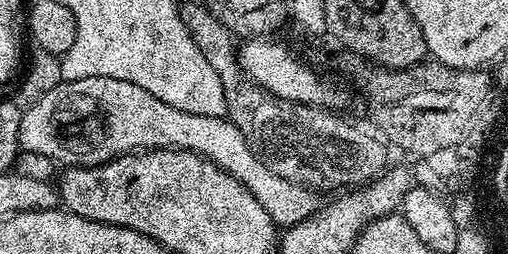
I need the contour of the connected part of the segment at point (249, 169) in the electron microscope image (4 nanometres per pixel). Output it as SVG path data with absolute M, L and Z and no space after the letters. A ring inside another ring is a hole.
M119 78L62 80L22 111L17 143L26 152L54 157L58 165L83 168L106 164L116 156L128 156L131 152L182 148L205 157L234 176L253 195L255 202L267 210L274 224L285 230L311 218L323 204L314 189L271 174L249 148L243 134L239 134L237 127L225 116L187 114L167 106L167 102L155 98L143 90L143 86Z

